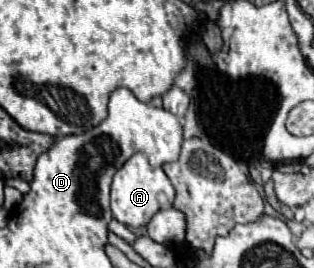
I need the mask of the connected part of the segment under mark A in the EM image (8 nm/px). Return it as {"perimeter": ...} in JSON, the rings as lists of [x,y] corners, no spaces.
{"perimeter":[[[137,152],[133,154],[115,174],[111,184],[111,210],[113,218],[131,226],[131,228],[143,228],[149,224],[155,212],[173,206],[175,189],[171,186],[167,174],[163,168],[151,168],[145,154]]]}

